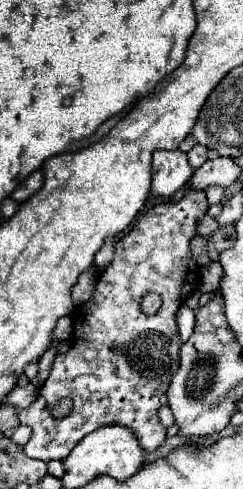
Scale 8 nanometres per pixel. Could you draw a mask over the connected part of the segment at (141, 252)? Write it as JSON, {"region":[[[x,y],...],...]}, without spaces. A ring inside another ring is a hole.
{"region":[[[188,190],[178,202],[164,202],[146,210],[134,228],[120,236],[116,254],[110,266],[102,270],[94,294],[72,312],[72,348],[66,354],[56,356],[52,372],[40,388],[36,400],[20,412],[20,424],[32,428],[32,438],[24,446],[24,454],[44,462],[64,460],[84,436],[102,426],[114,424],[130,428],[144,452],[154,452],[166,440],[166,428],[158,420],[158,408],[166,404],[166,386],[170,384],[172,374],[178,370],[178,362],[154,364],[154,360],[148,358],[146,342],[180,342],[176,312],[192,288],[196,288],[198,278],[198,264],[190,256],[190,240],[196,236],[198,220],[206,212],[208,200],[204,190]],[[146,292],[158,292],[162,296],[162,308],[154,316],[146,316],[140,310],[140,300]]]}

